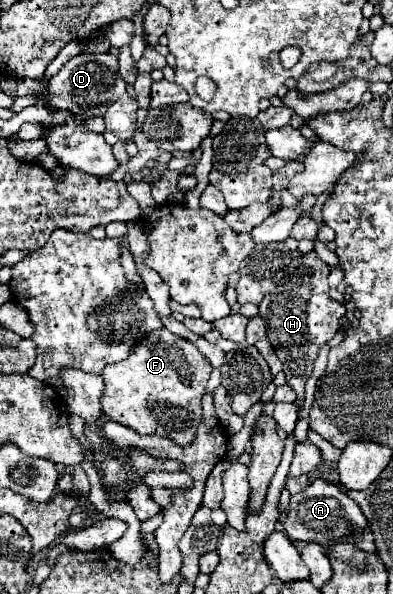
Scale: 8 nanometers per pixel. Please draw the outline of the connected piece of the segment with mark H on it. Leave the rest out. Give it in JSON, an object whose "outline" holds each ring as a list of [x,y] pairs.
{"outline":[[[315,252],[301,254],[293,260],[291,268],[287,268],[285,278],[275,286],[275,290],[259,304],[259,316],[265,320],[269,342],[283,362],[287,384],[297,392],[297,404],[303,402],[303,386],[313,372],[313,364],[321,346],[335,336],[339,318],[345,314],[343,304],[329,296],[327,276],[329,266]]]}

